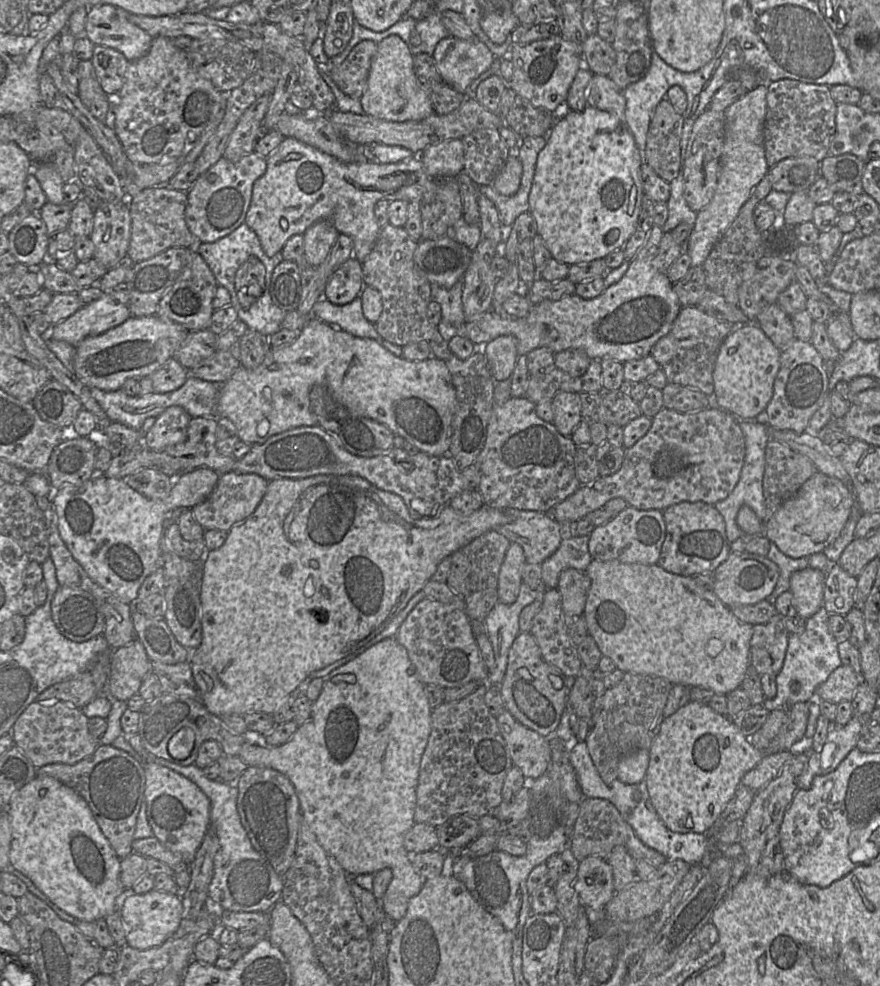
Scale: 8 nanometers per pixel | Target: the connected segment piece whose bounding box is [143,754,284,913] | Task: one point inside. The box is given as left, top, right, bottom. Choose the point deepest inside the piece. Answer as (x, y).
(244, 881)

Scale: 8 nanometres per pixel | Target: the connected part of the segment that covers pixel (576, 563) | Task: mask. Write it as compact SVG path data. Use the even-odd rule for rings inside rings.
M565 529L564 537L559 548L541 564L542 579L547 589L555 589L557 587L559 575L565 569L574 568L578 571L586 570L593 560L589 553L588 542L589 535L574 536L571 533L567 533Z

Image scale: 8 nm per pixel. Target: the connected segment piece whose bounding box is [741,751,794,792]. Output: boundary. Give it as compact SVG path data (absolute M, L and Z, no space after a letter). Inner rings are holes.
M783 751L766 754L752 770L748 771L741 780L741 785L755 792L765 787L776 778L784 764L793 757L794 751Z

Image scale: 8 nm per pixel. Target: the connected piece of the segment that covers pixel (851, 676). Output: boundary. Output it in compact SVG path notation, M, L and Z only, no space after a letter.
M842 664L818 686L815 699L836 705L843 701L852 702L860 682L861 677L850 666Z

